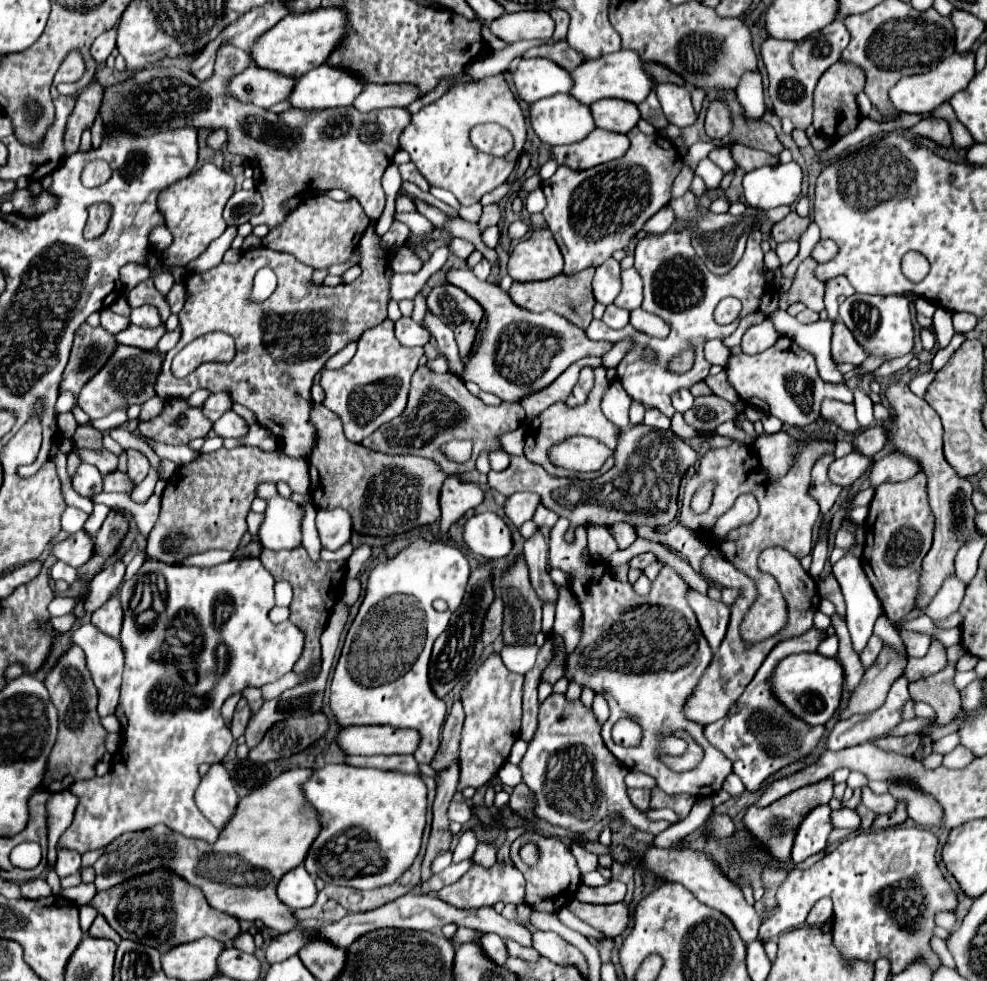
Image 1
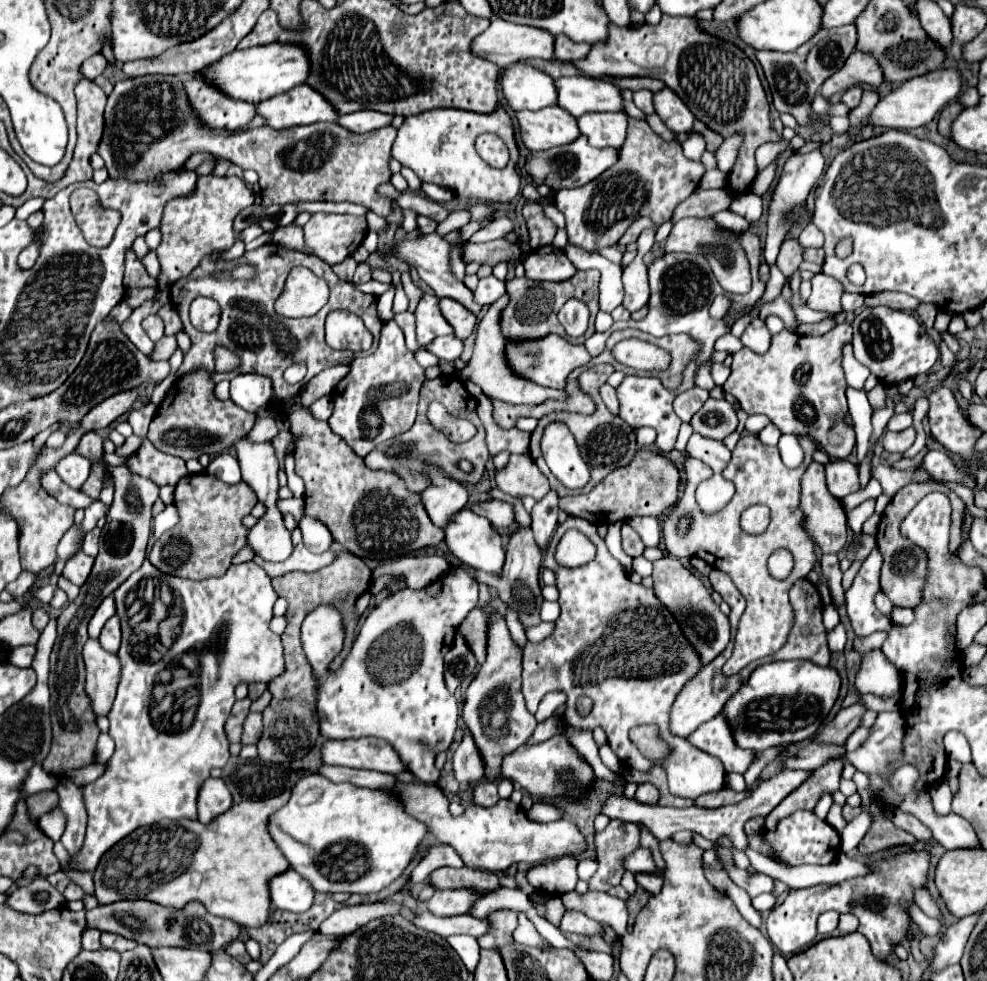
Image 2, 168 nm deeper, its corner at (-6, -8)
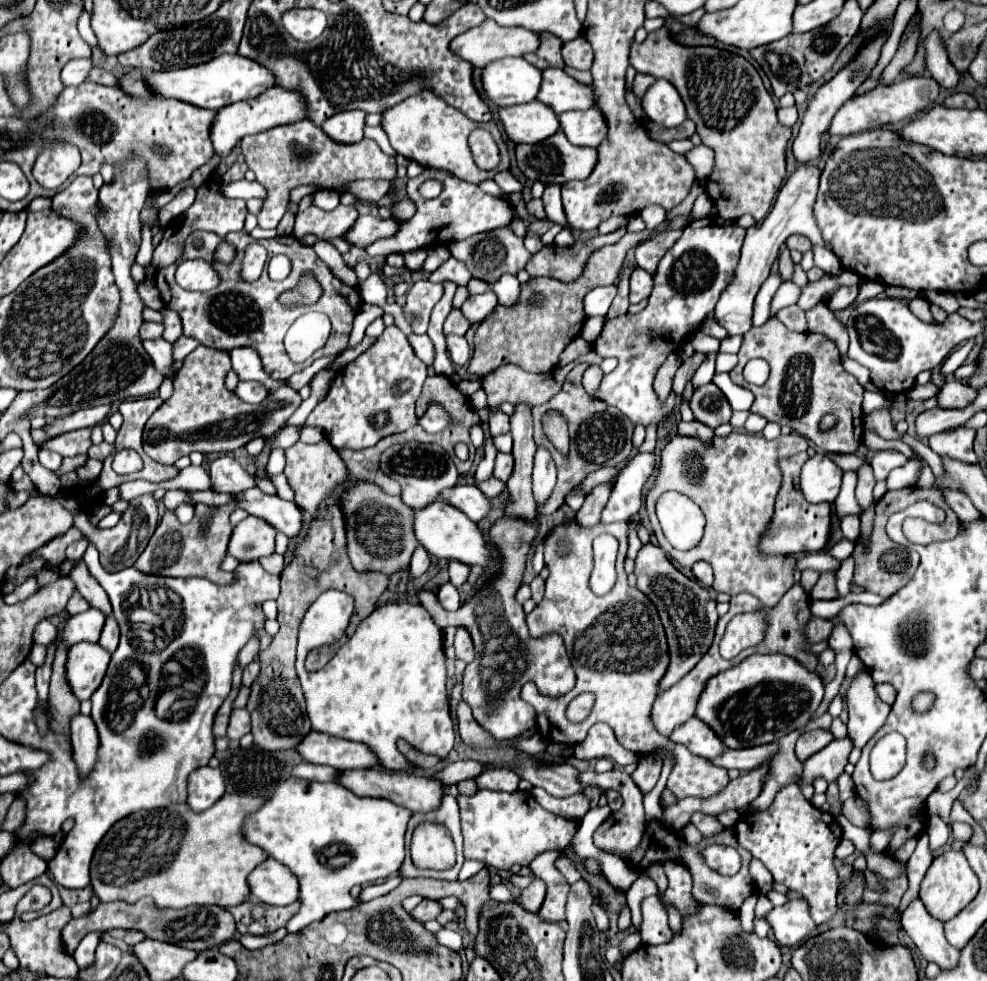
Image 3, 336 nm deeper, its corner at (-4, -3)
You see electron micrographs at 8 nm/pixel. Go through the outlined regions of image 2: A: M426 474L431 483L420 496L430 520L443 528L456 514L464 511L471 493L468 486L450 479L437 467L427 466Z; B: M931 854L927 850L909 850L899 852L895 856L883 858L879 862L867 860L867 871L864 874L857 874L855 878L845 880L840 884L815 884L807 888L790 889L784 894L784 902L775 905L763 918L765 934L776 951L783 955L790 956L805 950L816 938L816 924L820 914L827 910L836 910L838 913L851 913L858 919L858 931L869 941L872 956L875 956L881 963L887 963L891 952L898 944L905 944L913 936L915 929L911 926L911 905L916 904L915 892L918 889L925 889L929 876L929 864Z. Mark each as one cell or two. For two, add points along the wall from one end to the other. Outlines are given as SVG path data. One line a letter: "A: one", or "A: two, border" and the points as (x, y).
A: one
B: one

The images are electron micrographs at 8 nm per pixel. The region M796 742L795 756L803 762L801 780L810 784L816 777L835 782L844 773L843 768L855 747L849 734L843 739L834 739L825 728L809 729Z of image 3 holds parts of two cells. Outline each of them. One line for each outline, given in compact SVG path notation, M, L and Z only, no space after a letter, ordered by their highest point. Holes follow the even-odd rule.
M825 728L817 729L809 729L809 731L805 731L797 739L797 744L795 745L795 756L801 762L805 762L807 758L811 757L817 751L821 751L821 749L825 748L826 745L829 745L833 741L833 734Z
M846 735L843 739L834 739L821 751L817 751L803 762L801 780L813 784L816 777L823 777L827 782L835 782L844 773L854 741Z

